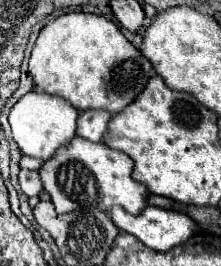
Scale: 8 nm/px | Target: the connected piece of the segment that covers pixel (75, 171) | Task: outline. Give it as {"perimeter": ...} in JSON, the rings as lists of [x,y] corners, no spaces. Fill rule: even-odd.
{"perimeter":[[[76,136],[66,148],[60,148],[56,156],[42,164],[40,178],[44,190],[50,194],[56,212],[72,210],[110,210],[112,206],[122,206],[126,212],[138,214],[146,206],[146,186],[132,180],[132,160],[118,150],[108,148],[106,144],[88,142]]]}

